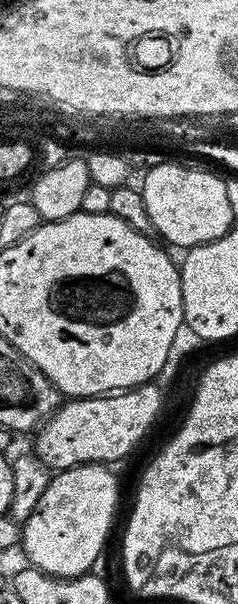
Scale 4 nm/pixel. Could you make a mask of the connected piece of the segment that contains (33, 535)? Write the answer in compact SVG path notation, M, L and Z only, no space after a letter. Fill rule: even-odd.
M79 464L75 468L64 468L52 475L45 494L41 494L41 502L37 502L37 510L29 514L29 518L21 524L21 551L27 555L26 563L30 567L39 568L47 576L57 576L61 580L82 576L94 569L91 567L107 544L107 535L115 520L115 507L119 504L119 484L111 470L102 464Z

